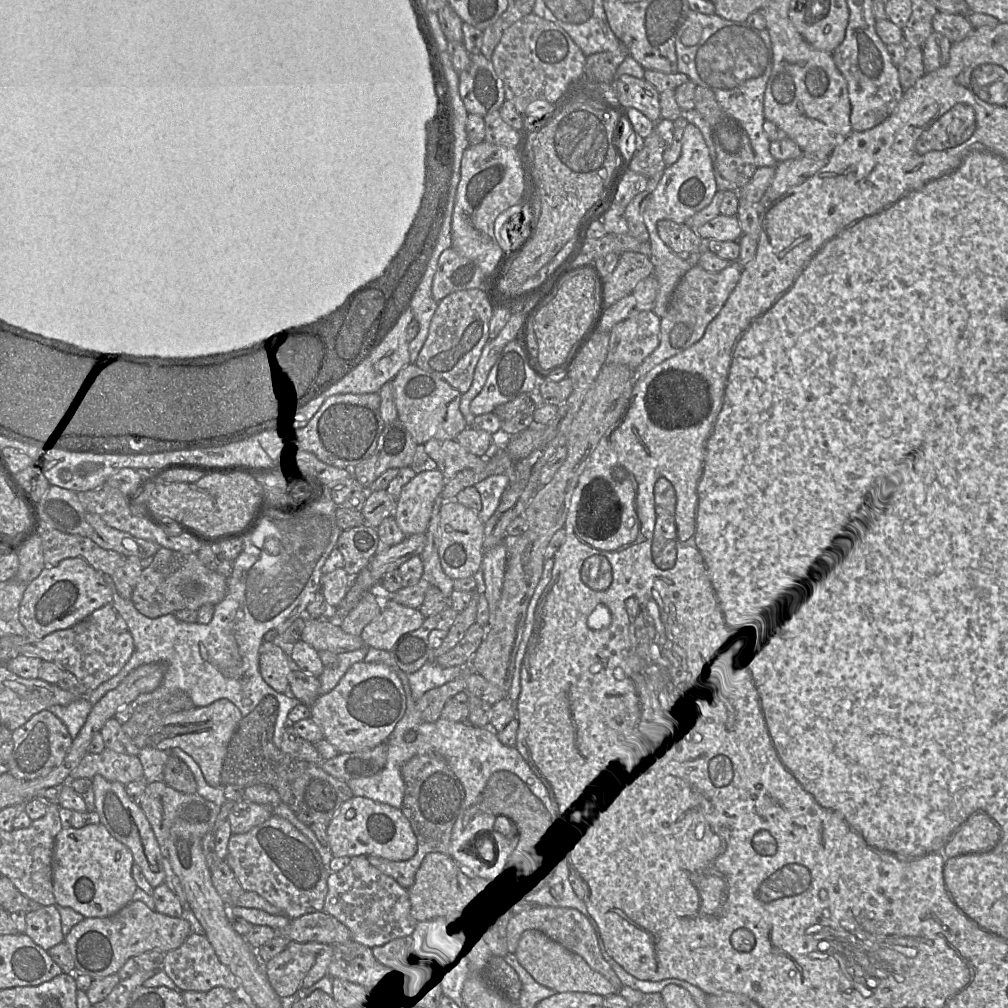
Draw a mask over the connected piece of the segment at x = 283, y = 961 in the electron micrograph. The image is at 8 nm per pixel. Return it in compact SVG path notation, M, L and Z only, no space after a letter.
M285 949L264 964L269 982L280 998L292 996L303 988L303 982L315 962L311 953Z

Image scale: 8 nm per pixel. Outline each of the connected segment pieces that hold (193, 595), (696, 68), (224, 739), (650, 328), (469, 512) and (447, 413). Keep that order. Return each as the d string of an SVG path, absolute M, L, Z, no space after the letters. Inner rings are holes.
M159 548L153 562L142 570L131 600L148 618L174 614L182 609L199 610L205 604L217 605L227 594L227 578L208 569L197 553Z
M690 9L685 22L681 26L679 32L677 33L677 36L675 39L675 50L676 50L676 57L677 57L677 70L678 70L678 72L686 74L688 76L688 78L692 82L694 82L697 86L702 86L702 87L706 87L706 88L710 89L714 93L715 98L716 98L718 104L720 105L721 109L729 117L736 120L740 124L740 126L744 129L744 131L746 132L746 134L748 135L748 137L750 139L752 148L754 150L755 162L756 162L757 168L765 167L765 166L776 167L778 162L775 160L775 158L772 156L772 154L770 152L770 142L771 141L769 140L769 138L768 138L768 136L765 133L764 128L763 128L764 121L766 120L765 116L764 116L764 93L765 93L766 85L767 85L767 82L769 80L771 70L773 67L773 51L772 51L772 45L771 45L771 40L770 40L770 36L769 36L768 31L766 29L758 30L758 29L754 28L753 26L747 24L746 21L744 21L744 22L730 21L730 20L727 20L725 18L722 18L721 16L719 16L715 13L707 15L707 14L695 12L695 11ZM695 25L702 26L700 40L697 44L695 44L693 46L686 46L683 44L682 37L683 37L685 31L687 31L691 28L694 28Z
M219 699L205 707L167 716L149 737L148 746L160 750L182 749L200 766L207 783L219 787L222 786L221 770L227 748L242 718L240 710L231 701Z
M646 310L617 323L609 332L606 363L637 369L659 345L660 320L653 310Z
M446 500L441 505L439 559L444 573L452 580L478 577L484 556L484 524L477 512L456 500Z
M408 364L398 372L392 380L392 388L398 419L417 445L432 439L456 440L458 434L468 427L460 411L462 394L445 380L415 364Z

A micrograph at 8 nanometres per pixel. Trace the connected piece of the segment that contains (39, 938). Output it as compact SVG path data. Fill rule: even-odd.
M58 905L41 906L25 914L24 933L46 951L65 940L61 928L61 917L56 906Z

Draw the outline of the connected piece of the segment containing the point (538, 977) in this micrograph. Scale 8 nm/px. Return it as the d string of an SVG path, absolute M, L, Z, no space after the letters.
M539 930L524 931L514 954L537 983L555 990L556 993L585 992L603 997L616 993L613 985L603 975L594 971L581 956L569 951Z

